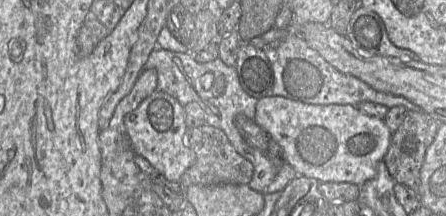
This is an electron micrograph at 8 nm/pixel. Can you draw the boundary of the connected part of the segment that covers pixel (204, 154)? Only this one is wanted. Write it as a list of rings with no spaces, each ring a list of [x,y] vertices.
[[[204,124],[190,129],[187,137],[187,145],[193,149],[196,160],[180,179],[180,183],[184,188],[191,185],[248,185],[251,181],[254,173],[253,164],[236,151],[225,132],[220,128]]]

